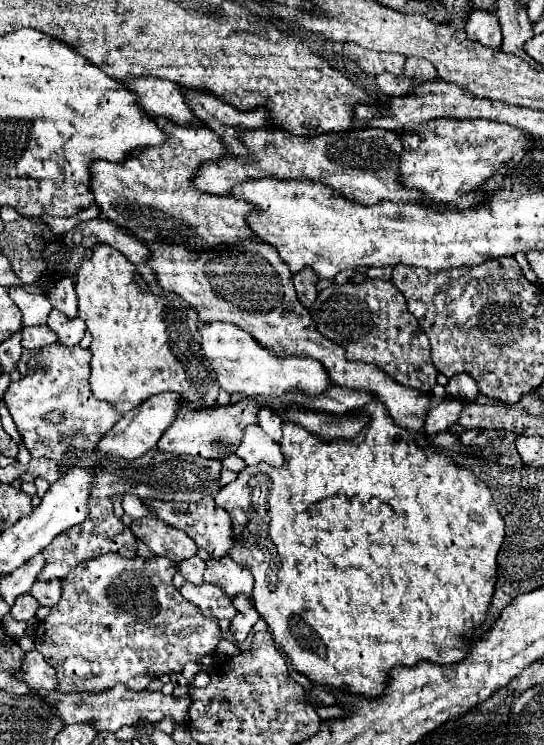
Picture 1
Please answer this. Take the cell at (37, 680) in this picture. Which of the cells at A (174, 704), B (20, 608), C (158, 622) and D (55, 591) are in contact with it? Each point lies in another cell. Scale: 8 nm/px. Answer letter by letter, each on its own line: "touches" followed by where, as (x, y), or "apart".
A: touches (48, 690)
B: apart
C: touches (49, 665)
D: apart

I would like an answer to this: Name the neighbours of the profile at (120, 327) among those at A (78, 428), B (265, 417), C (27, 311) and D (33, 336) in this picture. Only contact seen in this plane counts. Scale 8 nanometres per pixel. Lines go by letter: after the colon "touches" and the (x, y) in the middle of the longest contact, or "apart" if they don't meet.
A: touches (91, 386)
B: apart
C: apart
D: apart

